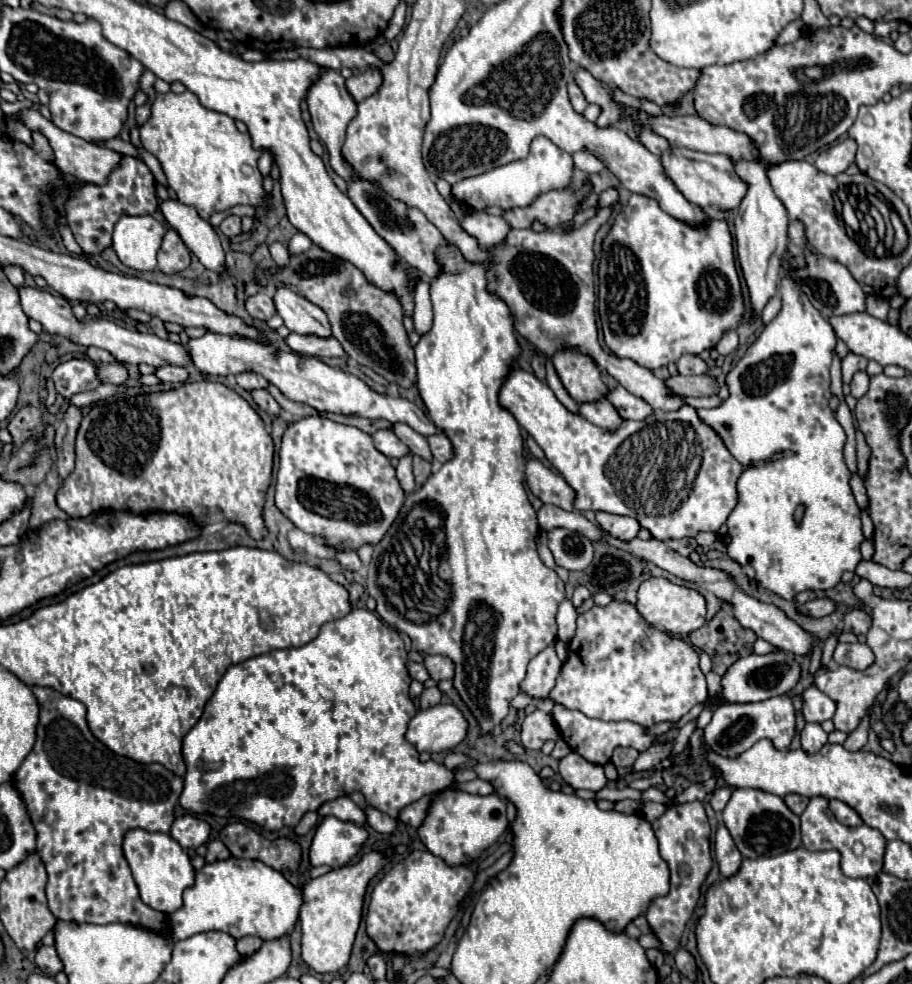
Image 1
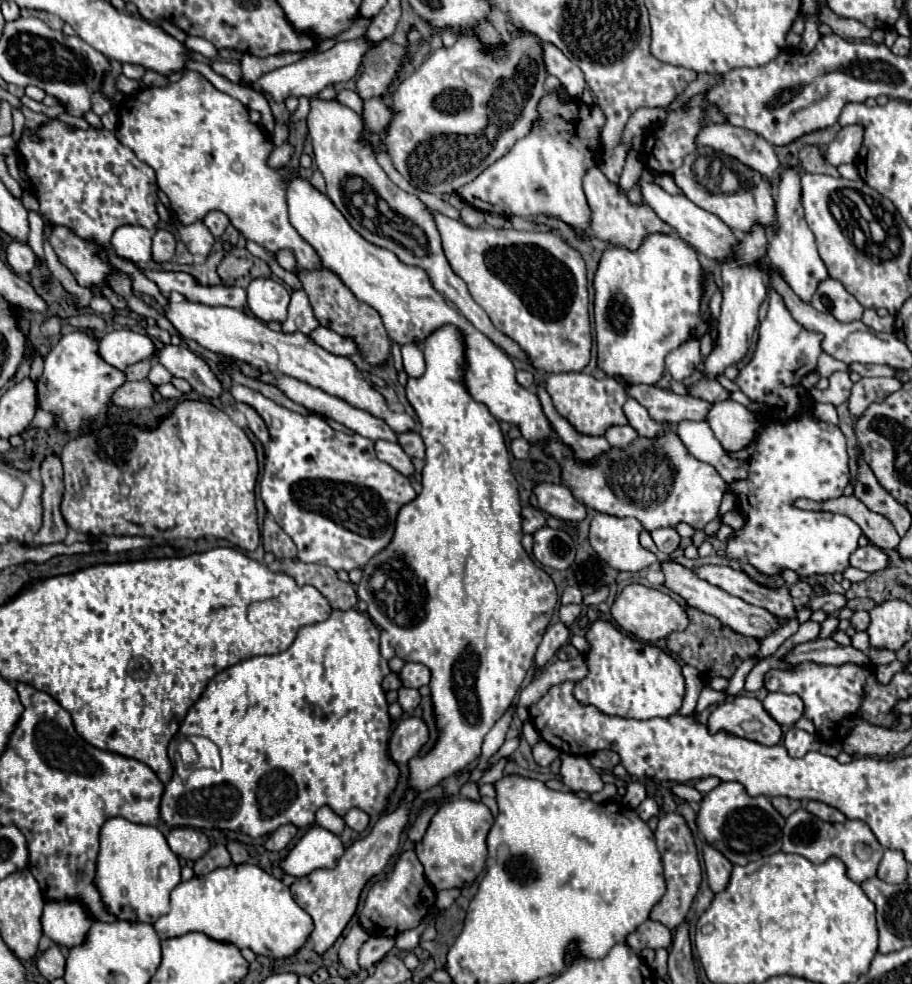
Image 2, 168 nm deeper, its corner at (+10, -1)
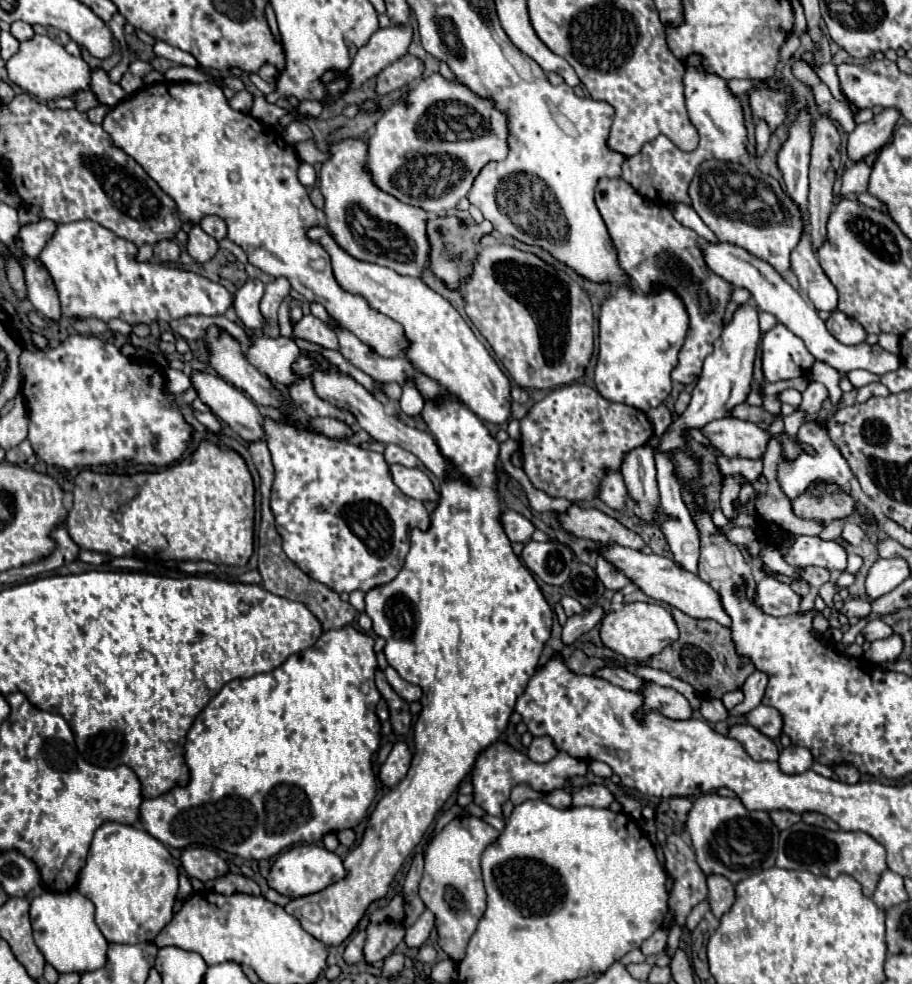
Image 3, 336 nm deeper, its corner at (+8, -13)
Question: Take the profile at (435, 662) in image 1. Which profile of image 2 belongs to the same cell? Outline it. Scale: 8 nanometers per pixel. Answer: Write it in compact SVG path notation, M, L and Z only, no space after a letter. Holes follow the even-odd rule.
M405 663L405 667L401 669L399 677L401 677L401 681L403 681L405 687L419 689L423 685L429 685L431 671L429 671L429 667L425 667L421 663Z

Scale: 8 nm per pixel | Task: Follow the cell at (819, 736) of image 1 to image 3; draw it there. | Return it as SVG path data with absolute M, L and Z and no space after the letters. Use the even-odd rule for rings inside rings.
M787 747L781 751L779 755L779 769L783 773L805 773L807 769L811 769L813 765L813 757L811 757L811 751L807 747Z

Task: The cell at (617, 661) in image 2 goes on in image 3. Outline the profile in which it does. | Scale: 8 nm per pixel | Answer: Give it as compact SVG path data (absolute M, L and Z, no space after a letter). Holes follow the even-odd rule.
M649 683L641 695L645 697L645 703L639 711L639 717L651 709L659 709L669 719L691 719L693 709L691 709L689 701L675 689L667 689L667 687Z

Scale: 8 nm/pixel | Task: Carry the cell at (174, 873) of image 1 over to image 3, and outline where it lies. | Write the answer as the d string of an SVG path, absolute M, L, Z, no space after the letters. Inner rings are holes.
M107 821L95 831L75 889L97 907L95 921L109 943L151 943L173 917L177 875L173 857L159 839L137 825Z

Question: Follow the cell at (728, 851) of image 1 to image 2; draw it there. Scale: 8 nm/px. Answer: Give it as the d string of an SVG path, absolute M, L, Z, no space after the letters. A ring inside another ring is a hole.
M709 843L703 845L703 863L709 879L709 887L713 893L719 893L727 887L729 877L731 877L731 861L717 849L713 849Z

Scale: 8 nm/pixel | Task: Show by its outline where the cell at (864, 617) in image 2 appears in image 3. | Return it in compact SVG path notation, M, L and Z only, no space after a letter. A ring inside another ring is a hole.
M875 619L875 621L871 621L871 623L863 629L863 635L865 635L865 639L867 639L867 641L887 639L887 637L891 637L891 635L893 635L893 629L891 629L887 623L883 623L881 619Z

